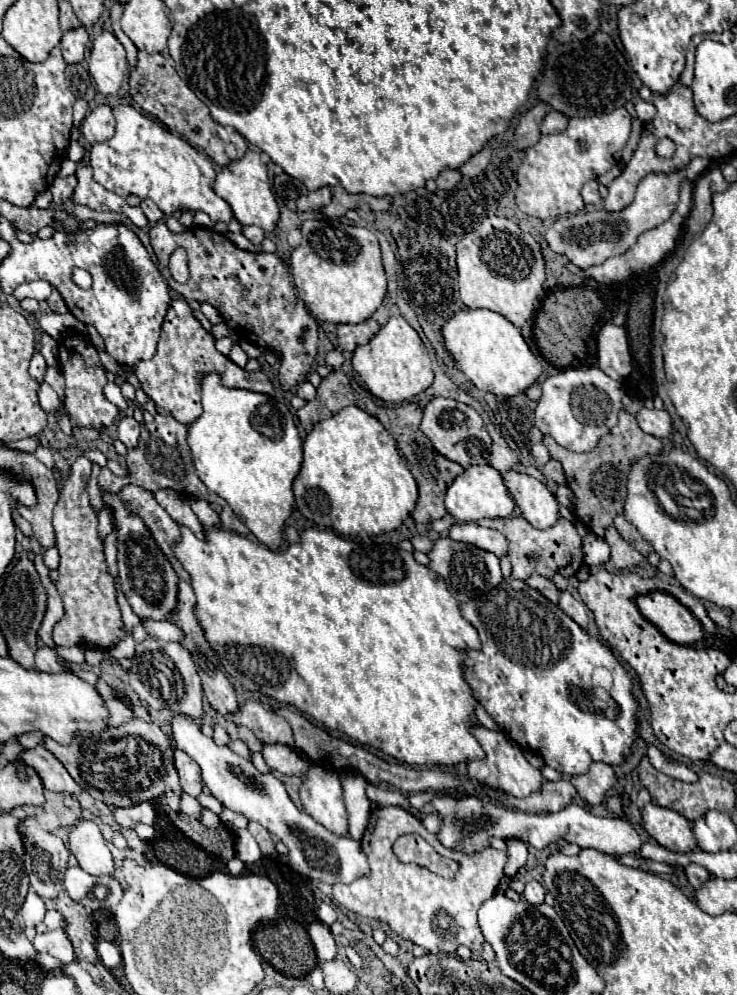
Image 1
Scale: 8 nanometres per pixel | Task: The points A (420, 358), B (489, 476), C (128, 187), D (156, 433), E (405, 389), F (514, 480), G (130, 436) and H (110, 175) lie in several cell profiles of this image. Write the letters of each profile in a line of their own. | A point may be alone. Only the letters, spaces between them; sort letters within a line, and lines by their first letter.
A E
B
C H
D
F
G

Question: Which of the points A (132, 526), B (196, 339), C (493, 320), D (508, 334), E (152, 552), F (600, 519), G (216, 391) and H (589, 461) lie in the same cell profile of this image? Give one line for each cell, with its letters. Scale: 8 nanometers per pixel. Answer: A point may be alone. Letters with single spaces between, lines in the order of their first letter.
A E
B
C D
F H
G

